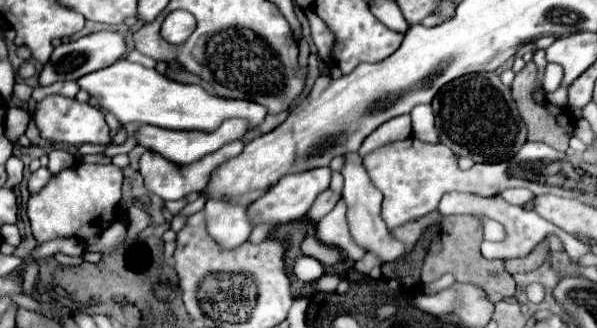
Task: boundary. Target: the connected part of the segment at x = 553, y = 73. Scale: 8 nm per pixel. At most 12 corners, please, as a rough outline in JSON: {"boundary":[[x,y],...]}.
{"boundary":[[548,63],[544,91],[554,91],[562,81],[562,67]]}

